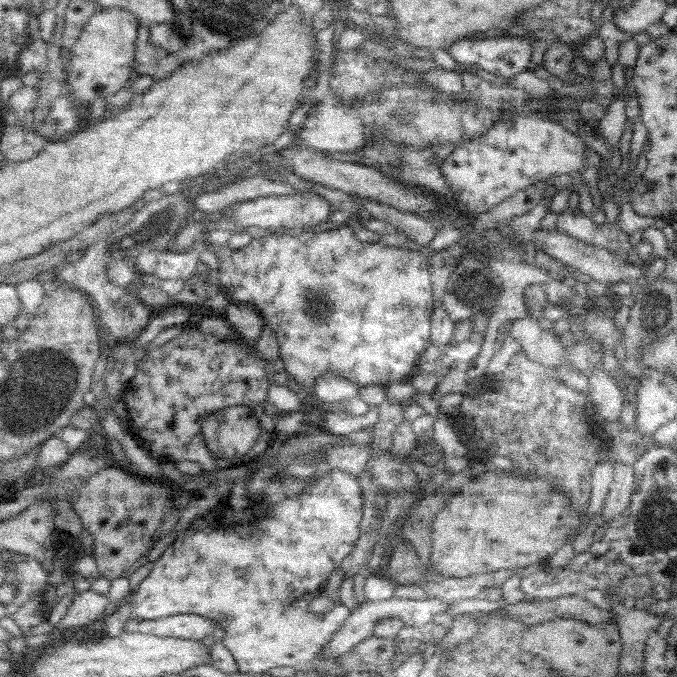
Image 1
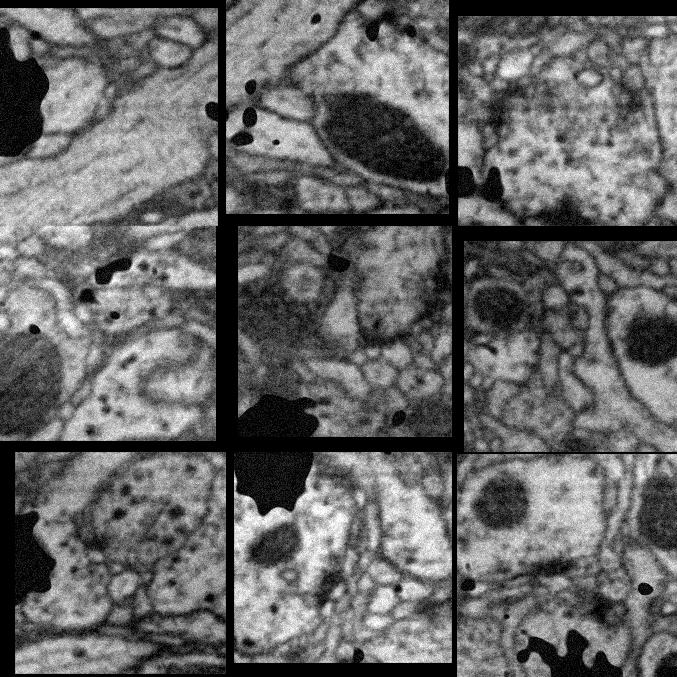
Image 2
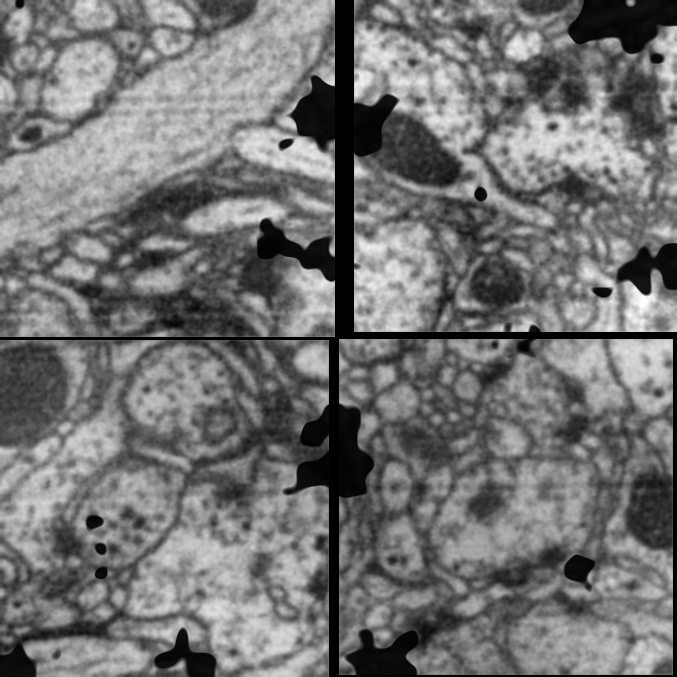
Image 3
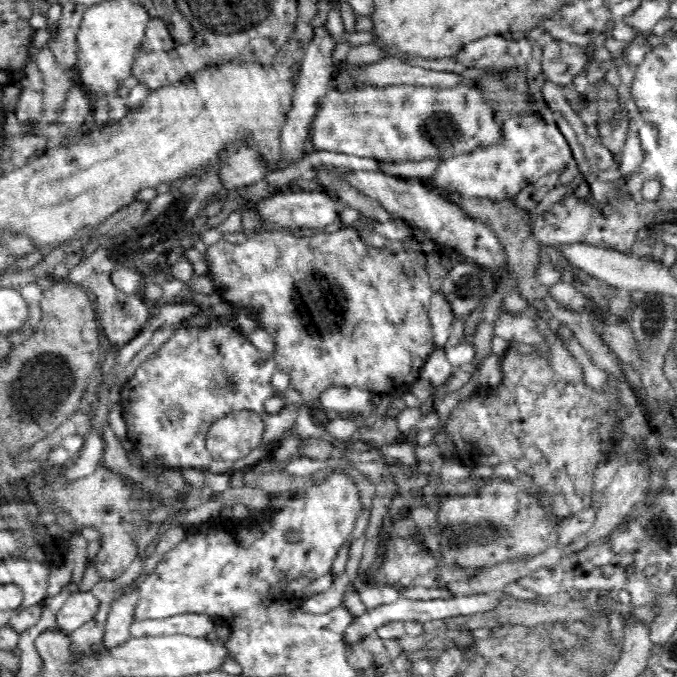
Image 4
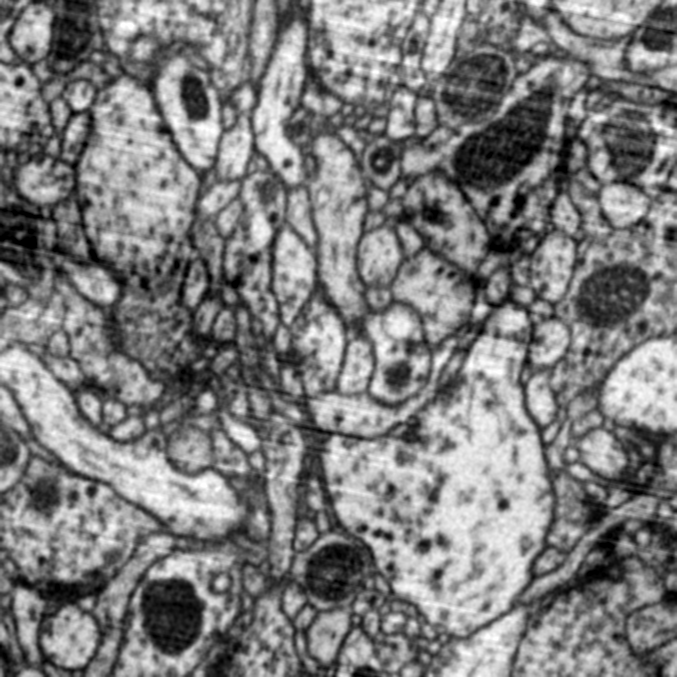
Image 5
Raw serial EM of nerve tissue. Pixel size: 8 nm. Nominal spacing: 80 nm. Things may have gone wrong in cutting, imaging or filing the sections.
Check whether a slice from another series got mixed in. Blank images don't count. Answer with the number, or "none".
5

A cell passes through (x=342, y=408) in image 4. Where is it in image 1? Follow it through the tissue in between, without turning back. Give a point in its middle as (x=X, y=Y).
(x=331, y=391)

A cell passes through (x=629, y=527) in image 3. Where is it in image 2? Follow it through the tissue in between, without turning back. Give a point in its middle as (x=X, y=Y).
(x=659, y=516)

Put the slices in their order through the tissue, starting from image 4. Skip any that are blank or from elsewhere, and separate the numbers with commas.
4, 1, 3, 2

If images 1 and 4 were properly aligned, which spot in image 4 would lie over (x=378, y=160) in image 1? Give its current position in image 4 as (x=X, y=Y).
(x=378, y=160)

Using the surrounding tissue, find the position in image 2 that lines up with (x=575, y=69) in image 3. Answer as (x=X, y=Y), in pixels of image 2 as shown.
(x=567, y=91)

